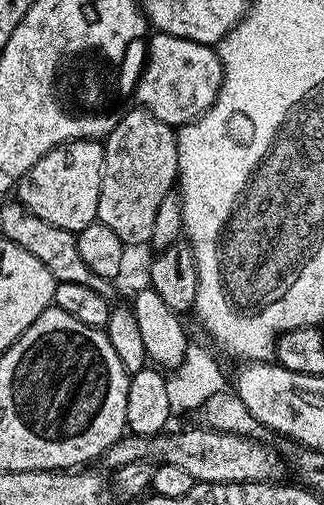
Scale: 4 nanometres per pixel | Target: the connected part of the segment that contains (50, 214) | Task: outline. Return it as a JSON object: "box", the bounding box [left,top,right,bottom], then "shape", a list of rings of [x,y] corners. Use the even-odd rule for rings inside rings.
{"box":[20,141,103,233],"shape":[[[81,141],[68,149],[53,151],[20,180],[20,202],[24,203],[35,217],[52,227],[80,233],[98,222],[103,151],[102,148],[92,147],[89,143],[92,142]]]}

